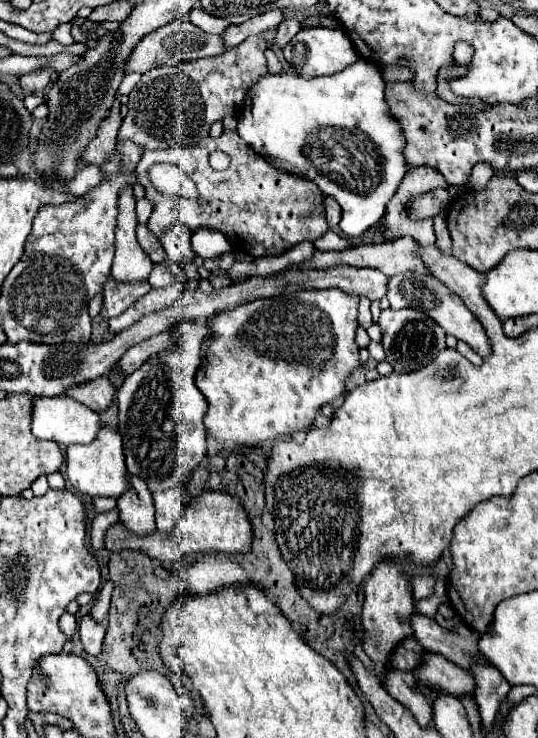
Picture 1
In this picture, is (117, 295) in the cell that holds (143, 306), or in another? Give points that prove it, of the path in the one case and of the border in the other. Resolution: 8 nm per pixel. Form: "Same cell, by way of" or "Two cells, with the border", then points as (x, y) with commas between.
Two cells, with the border (108, 319), (123, 314), (129, 306), (136, 302), (136, 299), (150, 292), (152, 288)

